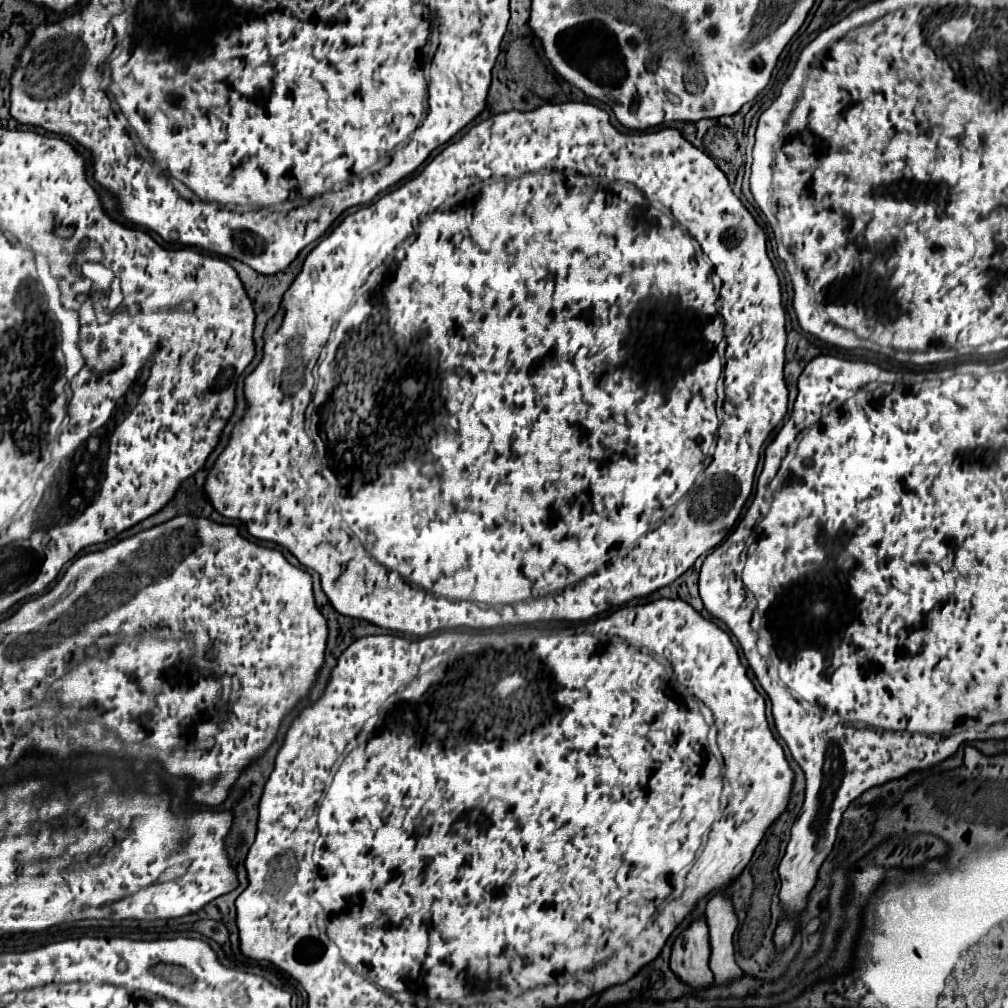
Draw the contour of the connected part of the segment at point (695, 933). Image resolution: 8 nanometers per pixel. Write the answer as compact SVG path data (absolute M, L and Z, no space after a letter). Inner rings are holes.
M704 918L694 920L686 930L678 934L672 944L670 966L674 974L694 988L710 986L714 976L708 968L710 958L710 936Z

